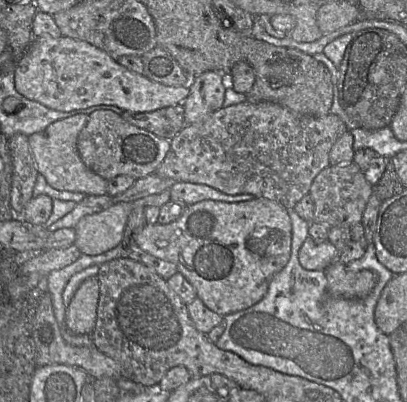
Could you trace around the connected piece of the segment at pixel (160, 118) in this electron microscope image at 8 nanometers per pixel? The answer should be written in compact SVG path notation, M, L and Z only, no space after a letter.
M182 104L152 112L138 113L123 110L122 118L134 126L150 131L156 136L167 140L175 137L186 125Z

